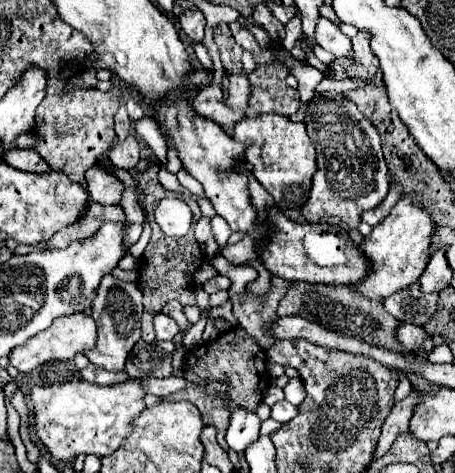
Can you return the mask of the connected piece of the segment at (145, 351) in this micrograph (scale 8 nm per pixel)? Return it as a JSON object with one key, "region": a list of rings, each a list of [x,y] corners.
{"region":[[[139,340],[133,346],[133,352],[129,354],[129,360],[125,364],[125,372],[131,378],[167,378],[173,374],[171,366],[171,354],[165,354],[157,344],[149,344],[145,340]]]}

